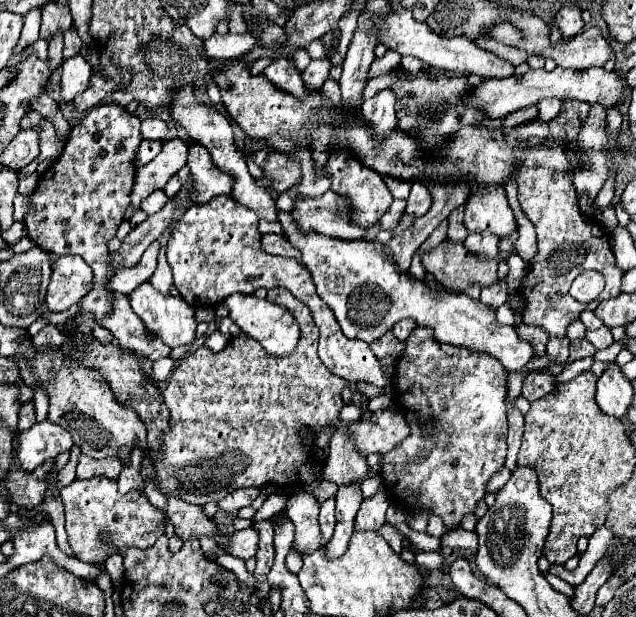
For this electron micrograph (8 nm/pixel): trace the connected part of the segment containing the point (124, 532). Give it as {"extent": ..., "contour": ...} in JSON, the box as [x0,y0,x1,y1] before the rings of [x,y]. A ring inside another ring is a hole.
{"extent":[60,477,164,563],"contour":[[[106,477],[82,481],[76,479],[64,487],[60,495],[66,513],[66,533],[70,547],[86,563],[104,563],[106,555],[110,555],[110,551],[118,551],[118,547],[152,547],[156,539],[164,535],[164,515],[154,509],[150,501],[138,491],[130,495],[118,495],[116,481]],[[102,535],[110,535],[110,543],[106,543]]]}

